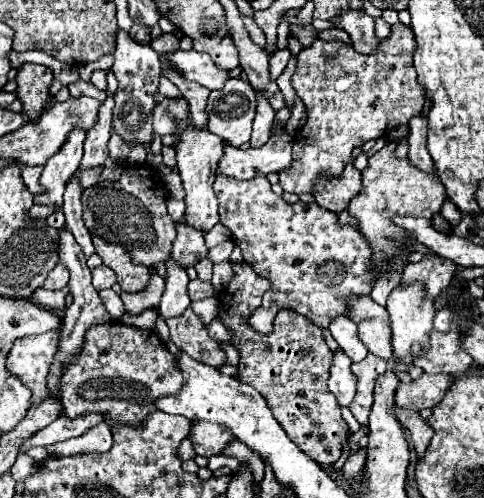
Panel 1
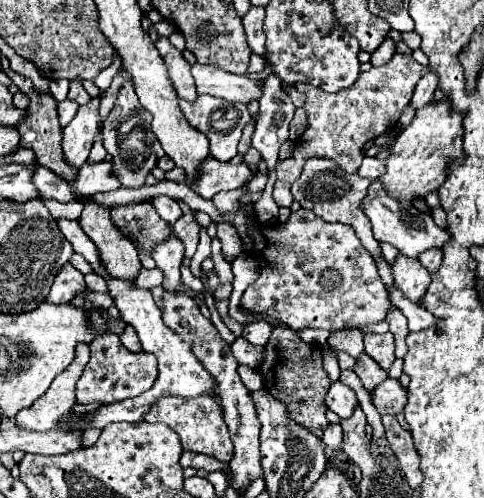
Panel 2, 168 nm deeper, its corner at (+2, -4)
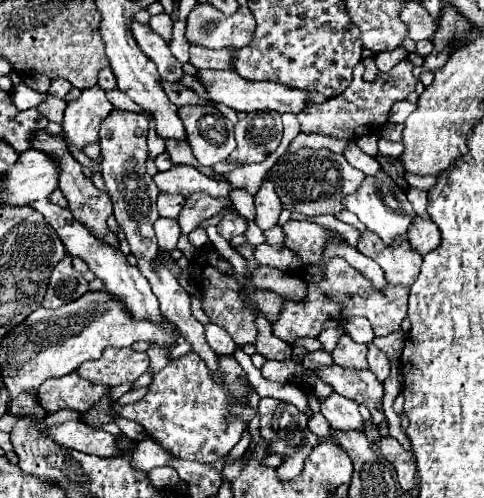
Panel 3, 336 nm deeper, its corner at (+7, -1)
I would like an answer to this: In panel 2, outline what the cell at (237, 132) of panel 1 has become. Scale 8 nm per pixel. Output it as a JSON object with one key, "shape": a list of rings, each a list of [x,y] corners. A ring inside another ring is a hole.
{"shape":[[[199,96],[195,102],[187,102],[187,100],[179,100],[179,108],[185,114],[187,122],[197,128],[199,132],[203,132],[209,142],[211,142],[211,156],[217,160],[231,160],[237,154],[237,144],[241,140],[243,128],[251,122],[251,114],[247,110],[247,104],[243,102],[225,102],[213,96]]]}

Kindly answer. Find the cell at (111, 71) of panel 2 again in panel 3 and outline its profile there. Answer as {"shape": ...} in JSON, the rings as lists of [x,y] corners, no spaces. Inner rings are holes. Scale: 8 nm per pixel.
{"shape":[[[98,85],[82,91],[82,95],[68,103],[64,109],[64,131],[68,141],[80,149],[96,143],[100,139],[100,123],[110,111],[112,103],[106,99],[106,93]]]}

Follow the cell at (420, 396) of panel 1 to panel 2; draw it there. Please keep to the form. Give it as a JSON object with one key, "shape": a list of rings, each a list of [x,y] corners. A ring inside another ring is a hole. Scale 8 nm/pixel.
{"shape":[[[387,378],[383,384],[379,384],[373,394],[371,400],[375,404],[375,408],[379,410],[379,414],[401,414],[407,406],[407,388],[401,386],[399,380]]]}

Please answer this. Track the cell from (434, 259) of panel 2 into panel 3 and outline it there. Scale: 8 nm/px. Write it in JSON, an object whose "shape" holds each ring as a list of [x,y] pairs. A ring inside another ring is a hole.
{"shape":[[[416,215],[408,229],[408,239],[420,255],[426,255],[440,245],[440,229],[432,219],[424,219]]]}

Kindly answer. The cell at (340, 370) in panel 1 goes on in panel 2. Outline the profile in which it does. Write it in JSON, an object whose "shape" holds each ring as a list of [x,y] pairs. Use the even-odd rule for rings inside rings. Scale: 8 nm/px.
{"shape":[[[337,380],[329,388],[325,404],[327,404],[329,410],[333,410],[335,414],[339,414],[341,418],[349,418],[359,402],[357,402],[355,392],[349,386],[345,386],[341,380]]]}

